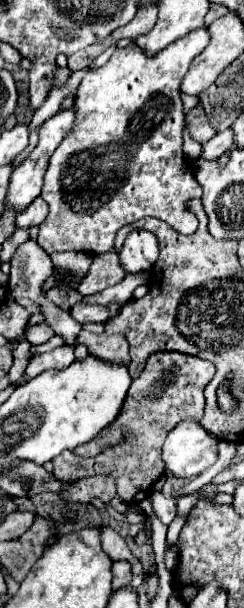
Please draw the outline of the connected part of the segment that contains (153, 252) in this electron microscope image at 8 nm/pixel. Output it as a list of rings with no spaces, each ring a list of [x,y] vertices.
[[[148,230],[130,232],[120,252],[120,260],[128,272],[150,272],[158,256],[158,238]]]

